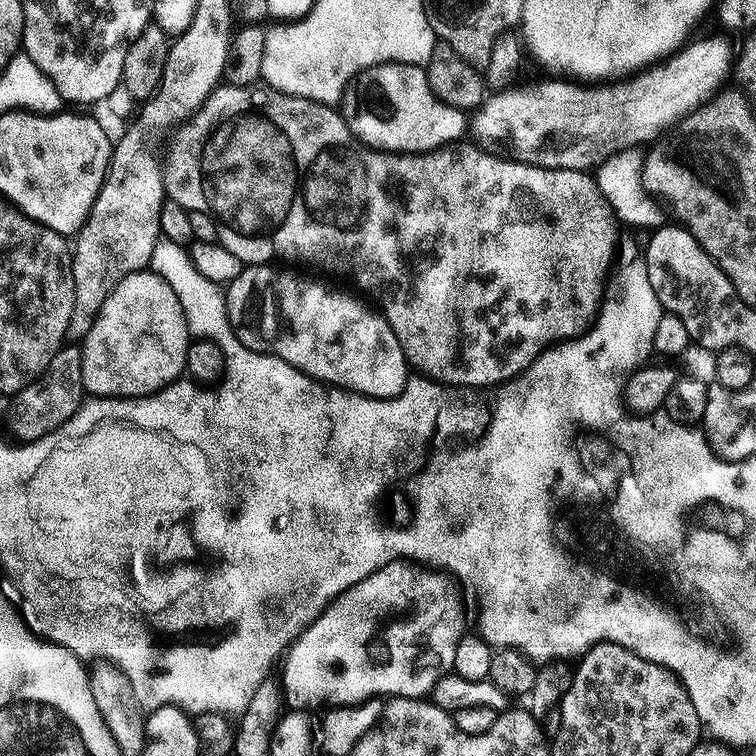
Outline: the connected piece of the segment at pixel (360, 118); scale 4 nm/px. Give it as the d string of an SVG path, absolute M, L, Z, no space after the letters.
M379 64L360 73L344 94L342 115L361 144L381 152L409 154L457 143L466 120L465 113L446 106L430 90L428 73L419 64Z

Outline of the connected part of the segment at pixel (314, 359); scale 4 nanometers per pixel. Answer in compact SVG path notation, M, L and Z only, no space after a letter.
M267 263L241 267L238 278L227 285L229 324L236 337L253 354L282 358L293 370L304 372L313 381L320 383L321 380L327 386L361 392L363 396L378 396L382 400L400 395L410 379L410 365L404 358L398 338L394 338L394 330L390 330L383 315L363 308L352 296L331 292L312 280L303 280L276 267L280 266Z

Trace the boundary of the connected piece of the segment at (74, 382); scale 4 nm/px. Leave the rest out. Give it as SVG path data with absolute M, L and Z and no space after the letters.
M65 346L39 378L16 393L11 401L10 425L20 435L17 437L21 441L37 440L66 423L80 409L85 396L80 349L76 346Z

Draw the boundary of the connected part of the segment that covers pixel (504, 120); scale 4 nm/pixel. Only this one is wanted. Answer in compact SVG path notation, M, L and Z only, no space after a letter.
M694 40L685 43L663 62L637 71L631 78L624 78L619 82L589 86L568 78L552 78L556 80L546 80L537 88L511 86L497 91L475 109L476 132L484 140L505 144L508 147L507 155L524 164L579 172L595 170L605 164L615 152L636 150L639 149L639 144L647 145L655 141L669 128L679 124L681 118L721 91L728 71L731 68L733 71L734 68L734 50L732 52L724 40Z

